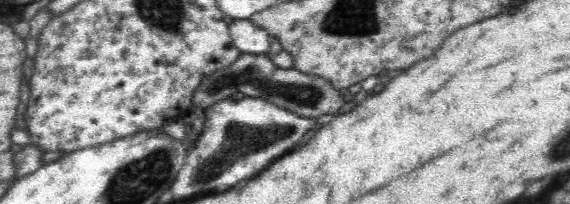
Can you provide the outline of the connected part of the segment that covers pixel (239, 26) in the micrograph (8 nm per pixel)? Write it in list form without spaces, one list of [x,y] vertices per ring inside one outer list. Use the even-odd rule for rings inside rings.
[[[235,19],[228,24],[231,42],[242,53],[269,52],[270,36],[247,19]]]

